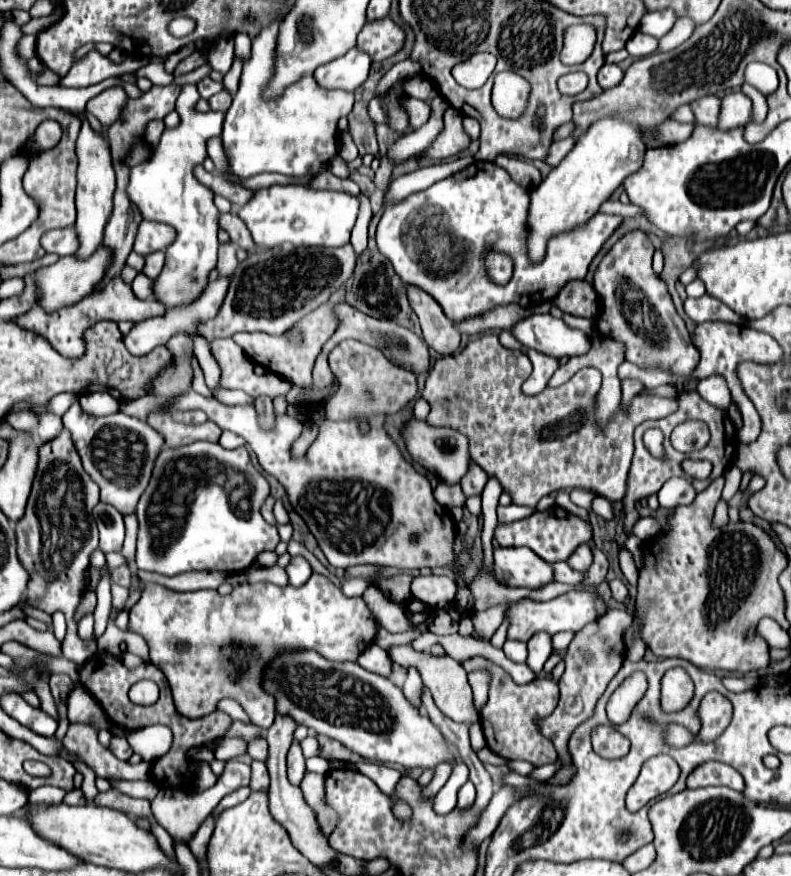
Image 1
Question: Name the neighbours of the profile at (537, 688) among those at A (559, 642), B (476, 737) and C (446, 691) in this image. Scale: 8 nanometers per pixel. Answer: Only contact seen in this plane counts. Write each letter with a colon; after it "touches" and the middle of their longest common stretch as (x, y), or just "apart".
A: apart
B: touches (483, 732)
C: touches (462, 667)

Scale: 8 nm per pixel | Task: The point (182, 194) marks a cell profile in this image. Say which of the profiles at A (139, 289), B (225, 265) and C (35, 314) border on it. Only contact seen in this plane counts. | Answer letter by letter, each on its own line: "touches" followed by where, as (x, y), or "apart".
A: touches (153, 288)
B: touches (217, 256)
C: touches (161, 303)

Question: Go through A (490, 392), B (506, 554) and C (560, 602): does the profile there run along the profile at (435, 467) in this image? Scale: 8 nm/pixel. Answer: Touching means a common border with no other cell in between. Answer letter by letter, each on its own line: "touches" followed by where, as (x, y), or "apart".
A: touches (454, 430)
B: apart
C: apart

